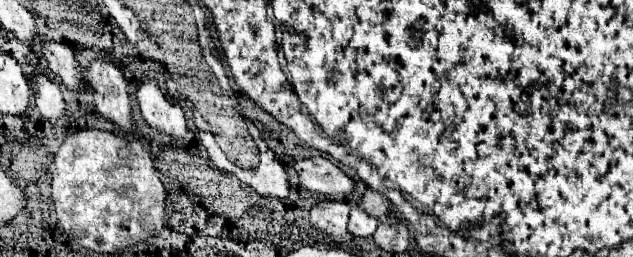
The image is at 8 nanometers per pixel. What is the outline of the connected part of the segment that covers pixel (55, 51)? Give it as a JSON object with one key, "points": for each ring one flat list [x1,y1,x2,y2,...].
{"points":[[50,40,50,42,42,44,42,50,44,50,44,58,46,58,52,74,60,76,64,86,68,86,74,92,88,90,86,84,80,78,76,78,76,76,82,76,82,68,76,64,74,50,68,44,60,44,60,42]]}

